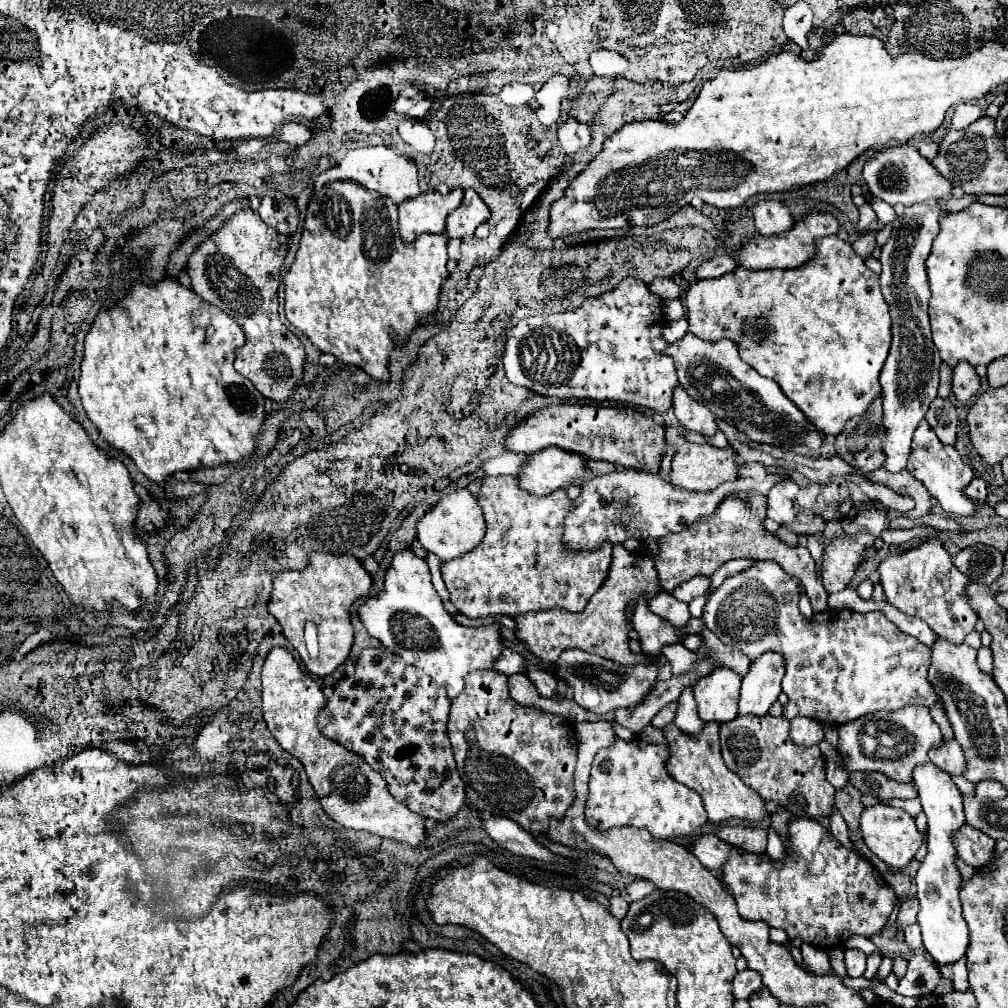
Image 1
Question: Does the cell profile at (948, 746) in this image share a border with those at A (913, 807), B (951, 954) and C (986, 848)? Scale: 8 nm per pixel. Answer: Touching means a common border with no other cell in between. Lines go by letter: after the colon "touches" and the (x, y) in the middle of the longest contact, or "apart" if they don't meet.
A: apart
B: touches (940, 767)
C: apart

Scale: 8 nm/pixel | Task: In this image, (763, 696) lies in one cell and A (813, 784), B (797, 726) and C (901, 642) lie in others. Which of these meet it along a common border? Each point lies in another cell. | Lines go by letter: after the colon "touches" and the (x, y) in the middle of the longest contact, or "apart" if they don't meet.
A: touches (753, 714)
B: apart
C: touches (784, 664)

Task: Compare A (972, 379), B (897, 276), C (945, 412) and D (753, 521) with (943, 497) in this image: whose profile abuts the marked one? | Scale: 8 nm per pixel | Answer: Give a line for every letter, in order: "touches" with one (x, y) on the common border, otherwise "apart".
A: apart
B: touches (911, 444)
C: touches (937, 434)
D: apart

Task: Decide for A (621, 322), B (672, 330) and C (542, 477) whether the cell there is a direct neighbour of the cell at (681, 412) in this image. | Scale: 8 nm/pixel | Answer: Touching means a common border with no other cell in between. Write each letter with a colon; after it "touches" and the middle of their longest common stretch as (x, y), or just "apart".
A: touches (672, 394)
B: apart
C: apart

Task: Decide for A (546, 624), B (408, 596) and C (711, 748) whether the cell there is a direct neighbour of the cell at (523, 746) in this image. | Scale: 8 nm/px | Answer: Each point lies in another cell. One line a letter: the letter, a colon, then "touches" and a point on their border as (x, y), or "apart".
A: apart
B: touches (464, 679)
C: apart

